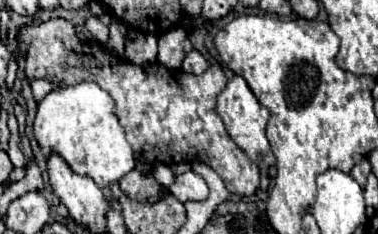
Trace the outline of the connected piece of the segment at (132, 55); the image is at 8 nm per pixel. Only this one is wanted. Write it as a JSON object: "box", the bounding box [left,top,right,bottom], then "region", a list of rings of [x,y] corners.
{"box":[125,33,158,65],"region":[[[147,33],[141,35],[139,39],[129,39],[125,45],[125,59],[137,65],[143,63],[153,63],[157,59],[158,36]]]}

